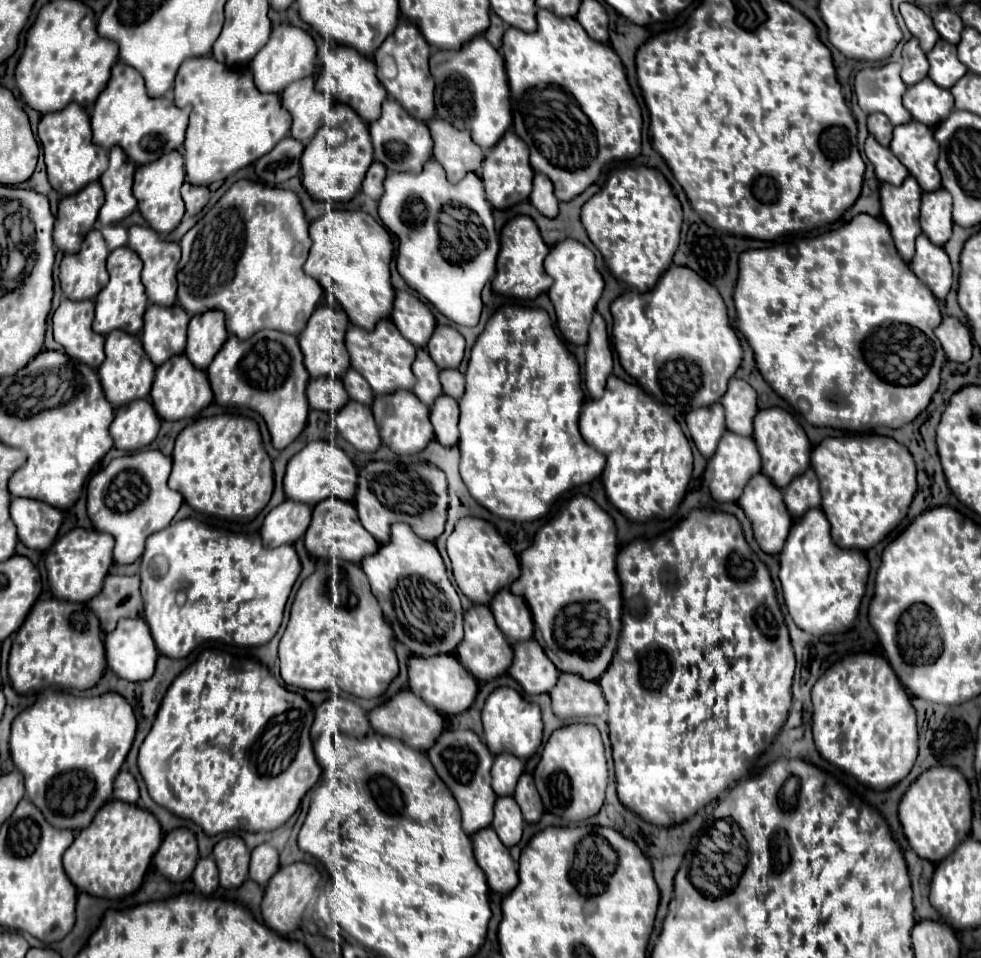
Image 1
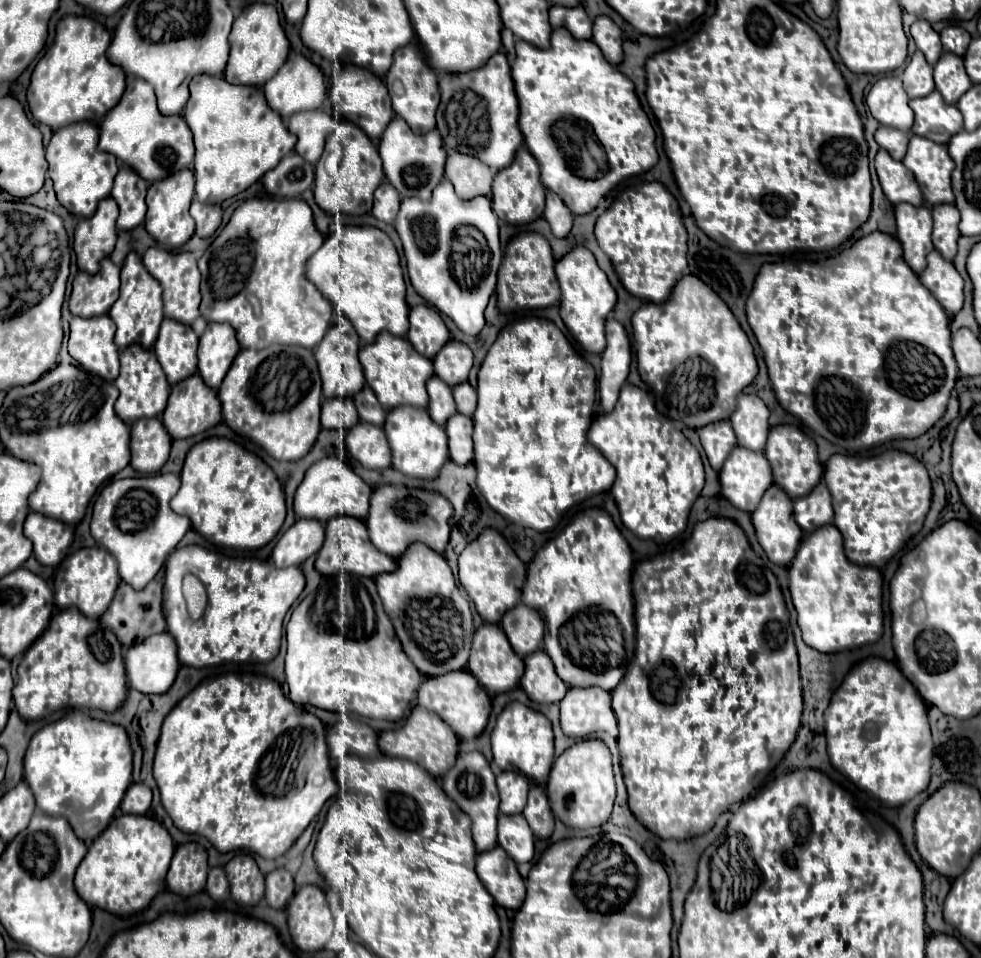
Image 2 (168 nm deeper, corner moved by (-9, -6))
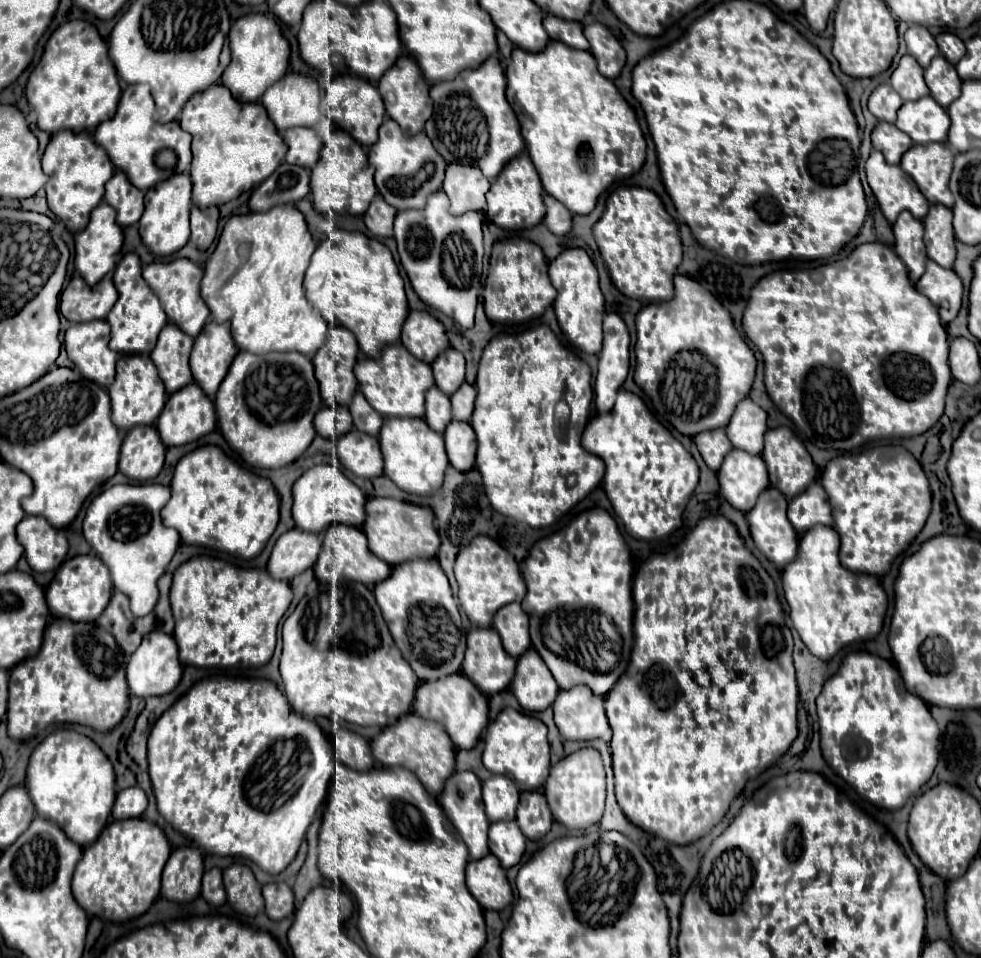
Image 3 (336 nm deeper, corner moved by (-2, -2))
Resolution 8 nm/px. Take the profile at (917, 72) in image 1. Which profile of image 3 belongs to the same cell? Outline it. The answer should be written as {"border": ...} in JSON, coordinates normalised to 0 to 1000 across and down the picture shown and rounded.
{"border":[[[922,57],[915,64],[907,80],[907,89],[922,105],[934,105],[946,99],[946,89],[942,87],[942,72],[934,66],[930,57]]]}

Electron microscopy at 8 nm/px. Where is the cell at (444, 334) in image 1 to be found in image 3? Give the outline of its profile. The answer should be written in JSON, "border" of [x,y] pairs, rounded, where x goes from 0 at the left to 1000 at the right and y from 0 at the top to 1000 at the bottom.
{"border":[[[463,362],[453,364],[440,379],[444,402],[455,412],[461,412],[473,400],[473,385],[475,385],[473,371]]]}

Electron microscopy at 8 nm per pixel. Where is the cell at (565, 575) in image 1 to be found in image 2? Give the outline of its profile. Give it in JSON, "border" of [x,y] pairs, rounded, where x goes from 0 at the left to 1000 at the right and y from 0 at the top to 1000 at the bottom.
{"border":[[[615,531],[594,533],[580,550],[572,554],[564,565],[549,573],[543,581],[543,600],[541,588],[537,592],[537,606],[533,613],[531,627],[537,634],[549,638],[558,652],[556,682],[562,686],[568,705],[580,717],[613,717],[625,721],[635,709],[639,694],[647,684],[647,629],[643,617],[643,598],[645,598],[645,579],[631,556],[629,548]]]}

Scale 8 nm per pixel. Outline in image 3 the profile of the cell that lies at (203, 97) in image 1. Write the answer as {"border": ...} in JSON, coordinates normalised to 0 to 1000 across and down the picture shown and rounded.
{"border":[[[216,89],[196,99],[183,118],[183,130],[196,141],[196,212],[204,218],[226,214],[247,199],[259,197],[287,170],[294,158],[269,112],[243,108],[228,89]]]}

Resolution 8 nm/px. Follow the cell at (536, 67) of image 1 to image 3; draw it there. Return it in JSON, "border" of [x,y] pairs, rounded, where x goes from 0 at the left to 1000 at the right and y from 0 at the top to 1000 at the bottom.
{"border":[[[561,43],[550,55],[524,49],[516,68],[516,101],[528,120],[536,158],[552,187],[557,201],[575,212],[581,220],[597,224],[606,210],[628,189],[652,178],[659,166],[659,145],[640,105],[622,82],[616,82],[601,53],[587,53],[575,45]]]}

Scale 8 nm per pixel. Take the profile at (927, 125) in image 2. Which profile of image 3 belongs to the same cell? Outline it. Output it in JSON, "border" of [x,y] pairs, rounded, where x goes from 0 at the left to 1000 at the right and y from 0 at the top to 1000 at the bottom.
{"border":[[[944,99],[936,105],[924,105],[917,112],[913,133],[928,141],[932,149],[962,149],[968,124],[964,114]]]}

